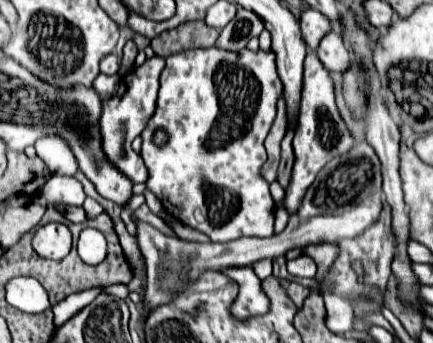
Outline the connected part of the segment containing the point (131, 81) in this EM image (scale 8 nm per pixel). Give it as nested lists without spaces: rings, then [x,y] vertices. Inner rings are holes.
[[[155,55],[155,57],[147,59],[141,67],[137,67],[135,71],[131,71],[123,79],[123,89],[125,89],[123,93],[117,93],[115,97],[103,101],[103,115],[99,121],[101,123],[101,135],[103,135],[103,150],[107,158],[113,161],[113,165],[117,165],[135,183],[145,183],[149,179],[149,171],[147,171],[141,155],[137,155],[131,149],[131,141],[141,135],[147,121],[155,113],[159,75],[161,75],[163,67],[165,67],[163,57]]]

